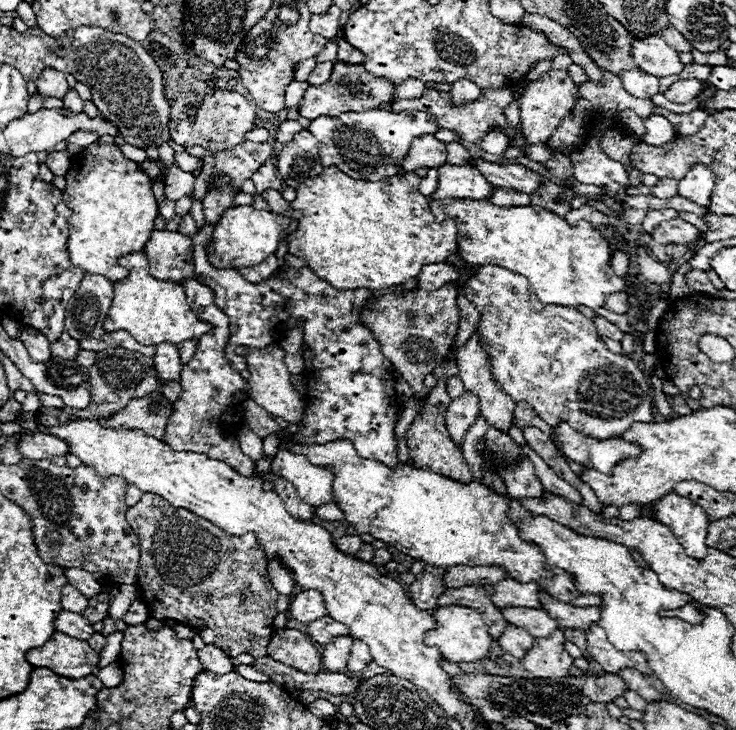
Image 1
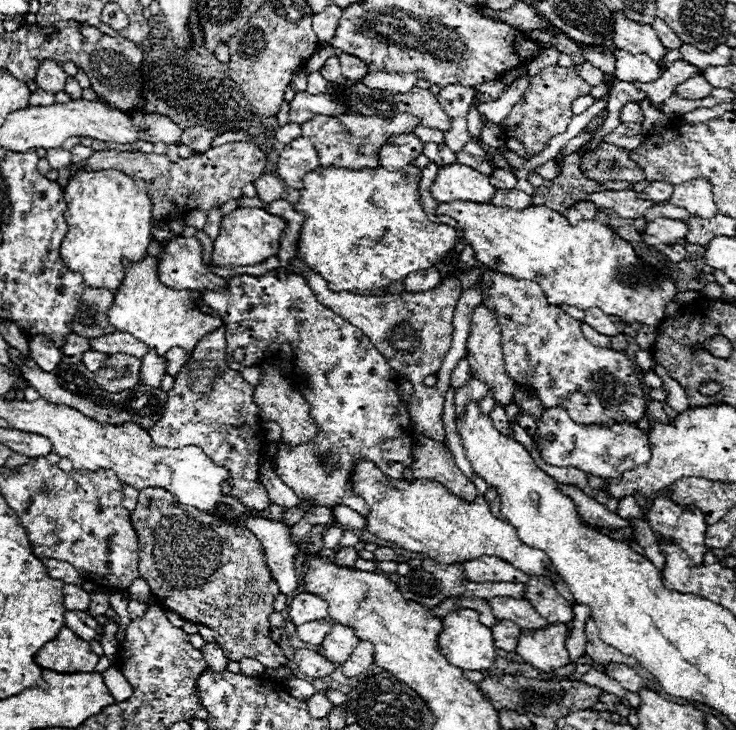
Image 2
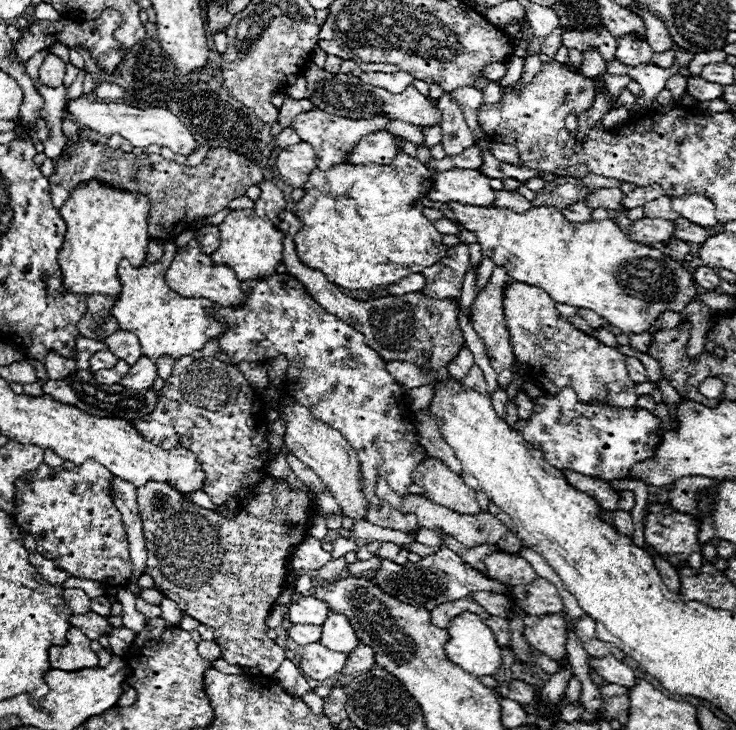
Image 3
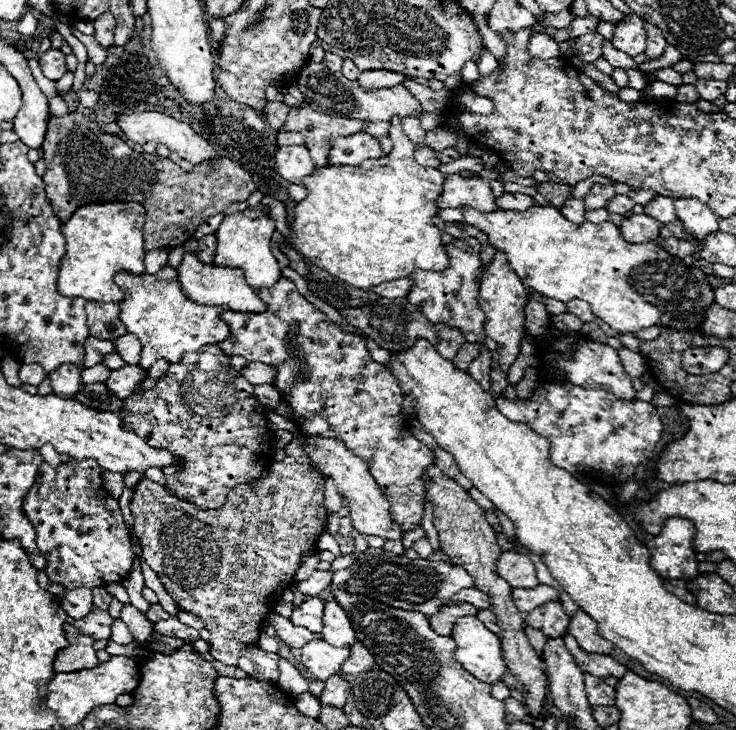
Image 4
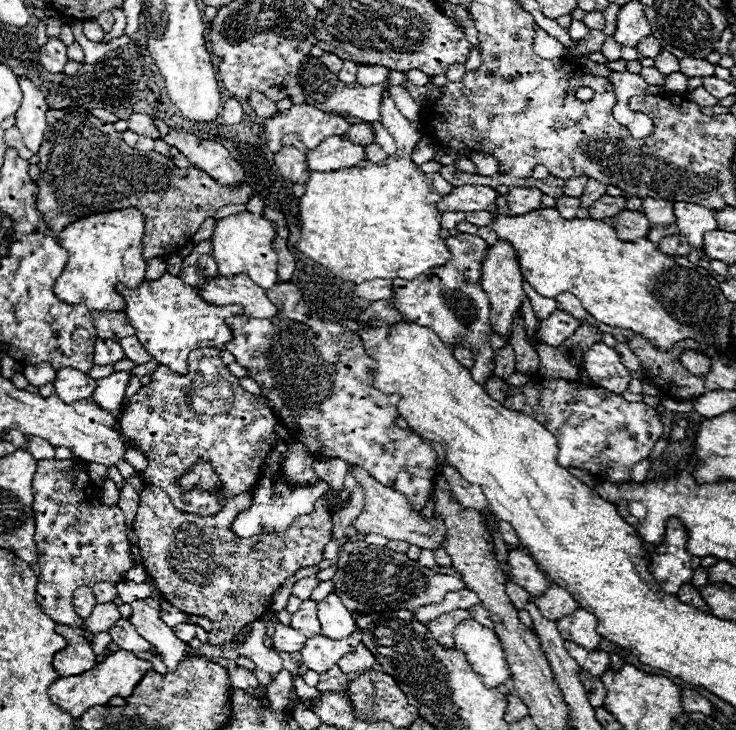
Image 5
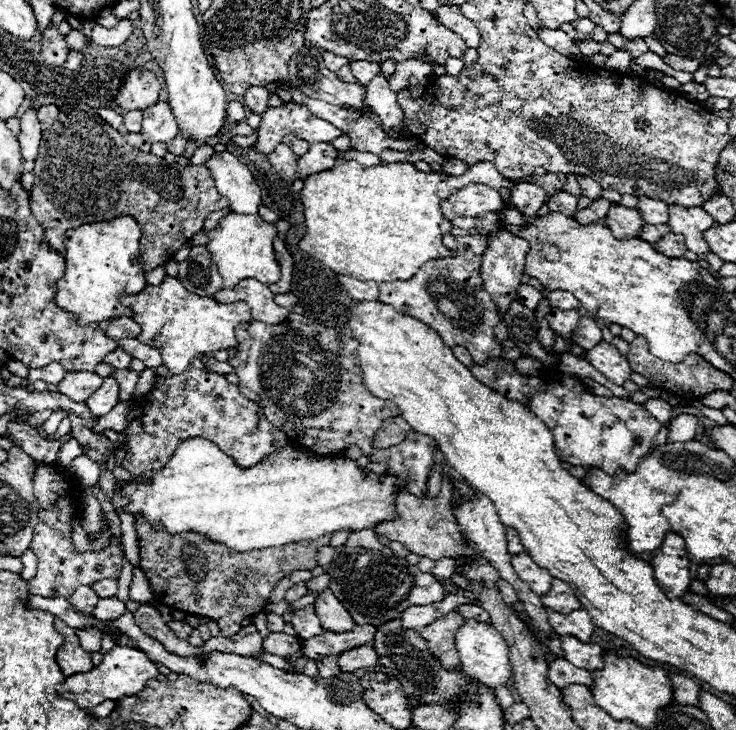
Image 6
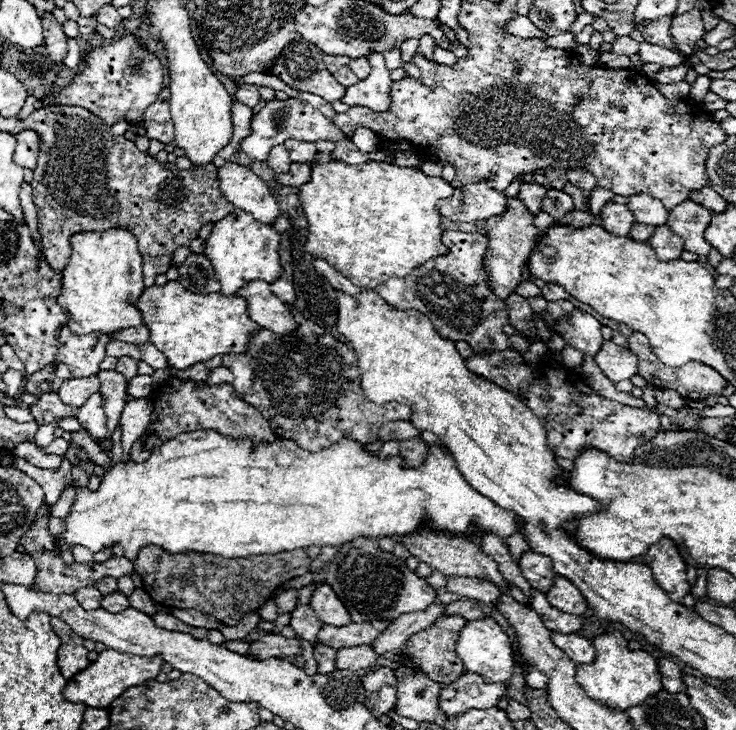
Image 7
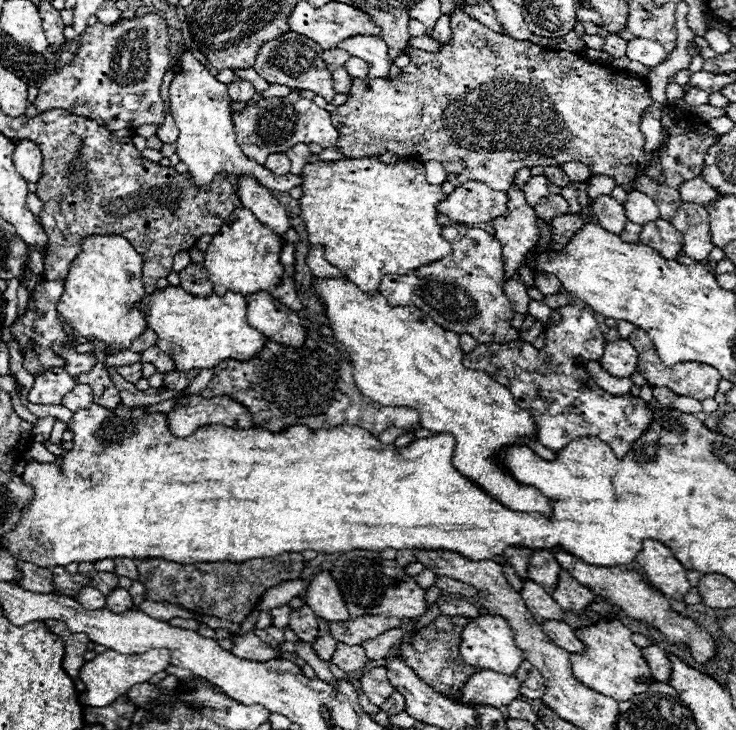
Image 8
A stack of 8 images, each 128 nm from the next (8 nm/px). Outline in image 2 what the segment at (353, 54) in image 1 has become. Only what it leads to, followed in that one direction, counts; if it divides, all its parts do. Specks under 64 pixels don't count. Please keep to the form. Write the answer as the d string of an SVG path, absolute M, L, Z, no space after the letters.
M340 54L340 66L342 66L342 74L344 78L350 78L350 80L362 80L366 76L366 64L354 56L348 56L348 54Z

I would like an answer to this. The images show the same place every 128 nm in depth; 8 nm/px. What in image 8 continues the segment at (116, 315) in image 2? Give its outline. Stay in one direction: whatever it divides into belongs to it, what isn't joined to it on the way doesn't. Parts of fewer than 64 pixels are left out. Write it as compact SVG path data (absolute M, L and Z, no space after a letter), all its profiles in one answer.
M168 286L166 290L156 290L144 296L138 310L144 312L148 328L158 334L158 348L174 358L176 370L204 370L216 368L222 360L252 360L268 342L262 332L246 322L246 298L238 292L228 292L226 296L192 296L180 286Z

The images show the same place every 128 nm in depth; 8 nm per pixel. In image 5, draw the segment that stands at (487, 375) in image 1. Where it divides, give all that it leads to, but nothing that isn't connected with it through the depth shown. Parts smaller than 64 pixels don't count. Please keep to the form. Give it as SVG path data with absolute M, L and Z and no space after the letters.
M498 240L494 246L488 248L486 260L482 262L482 290L488 294L490 298L490 326L494 332L502 334L502 336L510 336L510 326L512 326L512 318L514 314L520 312L520 304L526 298L526 292L522 290L522 282L524 276L520 272L520 264L514 252L514 246L508 240Z

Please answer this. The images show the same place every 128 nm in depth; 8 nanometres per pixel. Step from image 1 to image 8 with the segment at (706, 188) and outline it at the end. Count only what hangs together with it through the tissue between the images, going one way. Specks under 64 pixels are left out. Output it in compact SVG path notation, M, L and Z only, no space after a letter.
M682 204L672 220L672 226L684 236L684 254L694 260L706 260L714 248L710 236L710 220L704 206Z

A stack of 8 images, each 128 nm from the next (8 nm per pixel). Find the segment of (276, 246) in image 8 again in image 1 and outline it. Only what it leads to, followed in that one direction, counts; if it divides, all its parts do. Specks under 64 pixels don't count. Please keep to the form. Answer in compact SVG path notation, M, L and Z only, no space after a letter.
M236 206L228 208L212 234L212 240L208 244L208 260L216 268L238 268L238 266L256 266L266 256L274 254L278 248L278 240L282 230L292 222L288 216L280 216L268 210L254 210L252 206Z

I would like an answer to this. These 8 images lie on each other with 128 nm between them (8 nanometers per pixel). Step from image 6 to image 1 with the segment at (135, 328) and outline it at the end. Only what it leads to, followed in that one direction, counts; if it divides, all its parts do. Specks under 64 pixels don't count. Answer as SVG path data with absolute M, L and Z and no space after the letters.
M84 274L82 284L74 296L76 302L68 304L64 322L66 332L76 340L104 336L106 330L102 324L112 306L112 298L114 288L110 280L104 276Z

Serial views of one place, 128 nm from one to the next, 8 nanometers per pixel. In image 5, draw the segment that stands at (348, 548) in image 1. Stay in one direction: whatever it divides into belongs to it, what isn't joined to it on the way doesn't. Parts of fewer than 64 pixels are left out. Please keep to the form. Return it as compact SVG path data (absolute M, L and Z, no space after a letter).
M310 576L310 578L302 578L298 580L294 586L292 586L292 596L300 598L300 600L308 600L308 596L312 594L312 590L320 584L320 580L316 576Z

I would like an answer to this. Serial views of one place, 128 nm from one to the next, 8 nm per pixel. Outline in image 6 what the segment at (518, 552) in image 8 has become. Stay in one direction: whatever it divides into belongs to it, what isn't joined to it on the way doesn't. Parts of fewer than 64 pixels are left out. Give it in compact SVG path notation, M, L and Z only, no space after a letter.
M506 528L506 538L508 538L508 550L510 550L512 554L524 552L524 546L522 546L522 542L520 542L520 536L518 536L518 532L516 532L516 530L512 530L512 528Z

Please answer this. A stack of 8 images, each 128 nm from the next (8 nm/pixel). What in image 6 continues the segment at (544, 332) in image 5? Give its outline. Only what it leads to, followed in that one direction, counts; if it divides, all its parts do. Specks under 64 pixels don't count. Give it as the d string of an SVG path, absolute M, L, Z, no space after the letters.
M550 308L550 312L548 312L546 318L548 318L548 322L550 322L552 332L560 336L560 334L570 334L570 332L576 328L576 322L578 322L580 314L574 312L574 310L564 312L564 310L560 310L560 308Z

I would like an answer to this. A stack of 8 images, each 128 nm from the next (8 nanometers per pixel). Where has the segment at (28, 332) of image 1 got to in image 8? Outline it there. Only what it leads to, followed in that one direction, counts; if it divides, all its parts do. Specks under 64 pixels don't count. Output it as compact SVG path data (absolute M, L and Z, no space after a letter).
M76 384L72 392L68 392L62 400L62 404L72 410L72 412L78 412L78 410L84 410L84 408L90 408L92 406L92 388L88 384Z

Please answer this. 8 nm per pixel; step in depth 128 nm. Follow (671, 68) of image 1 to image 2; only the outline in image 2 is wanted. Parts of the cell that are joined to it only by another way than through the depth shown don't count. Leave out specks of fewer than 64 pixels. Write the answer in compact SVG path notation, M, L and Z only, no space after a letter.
M612 12L612 16L614 16L614 38L612 40L616 48L622 48L632 54L646 52L652 60L660 62L660 58L666 54L666 48L662 48L652 26L634 24L622 12Z

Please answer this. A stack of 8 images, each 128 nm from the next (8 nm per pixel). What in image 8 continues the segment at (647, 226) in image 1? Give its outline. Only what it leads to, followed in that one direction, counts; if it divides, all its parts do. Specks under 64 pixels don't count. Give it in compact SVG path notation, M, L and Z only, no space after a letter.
M634 190L634 192L628 194L624 210L626 210L626 218L630 222L642 224L642 226L660 218L656 202L650 196L646 196L644 192L638 192L638 190Z

